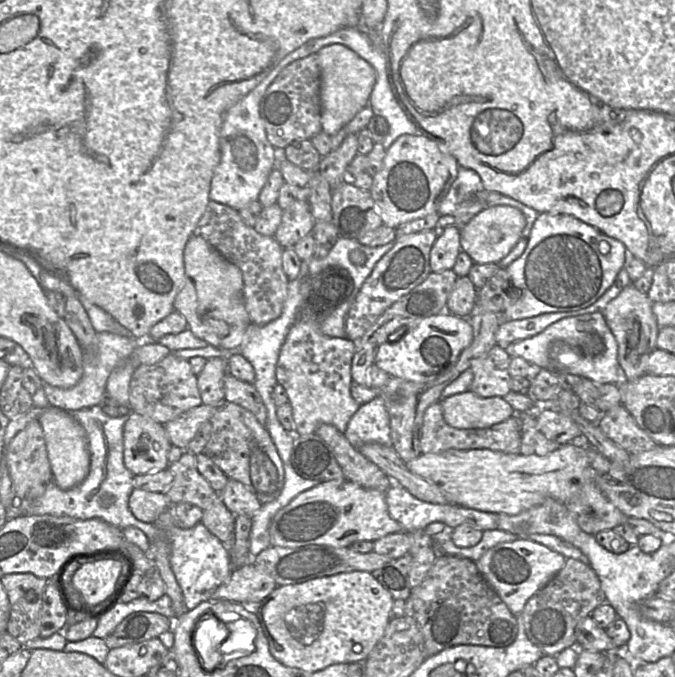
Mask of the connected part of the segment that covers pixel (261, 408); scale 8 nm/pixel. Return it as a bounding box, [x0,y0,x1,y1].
[224,373,267,426]

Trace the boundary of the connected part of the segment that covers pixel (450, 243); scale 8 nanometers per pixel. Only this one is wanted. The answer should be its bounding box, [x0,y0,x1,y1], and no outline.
[430,225,460,273]

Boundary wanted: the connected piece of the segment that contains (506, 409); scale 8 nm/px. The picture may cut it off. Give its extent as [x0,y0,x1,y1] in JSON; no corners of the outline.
[440,391,516,429]

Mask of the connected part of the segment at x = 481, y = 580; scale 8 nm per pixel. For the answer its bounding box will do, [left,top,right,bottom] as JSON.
[406,554,518,657]

